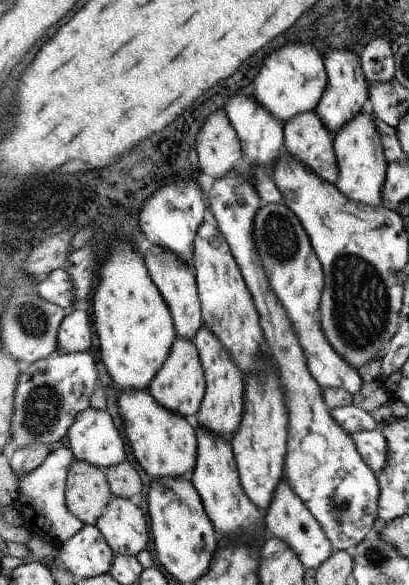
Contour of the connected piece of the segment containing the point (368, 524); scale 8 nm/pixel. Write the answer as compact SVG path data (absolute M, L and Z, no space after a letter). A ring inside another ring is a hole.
M234 168L223 178L215 180L208 199L212 219L226 236L234 258L241 268L246 285L254 297L261 319L263 334L285 387L286 406L289 408L289 446L286 449L285 477L291 490L303 500L307 510L317 518L325 536L335 551L361 544L374 528L377 520L380 488L378 476L362 458L358 444L342 426L334 421L323 396L324 389L310 373L308 359L299 342L286 308L270 286L263 270L259 248L255 246L256 218L262 207L258 188Z

